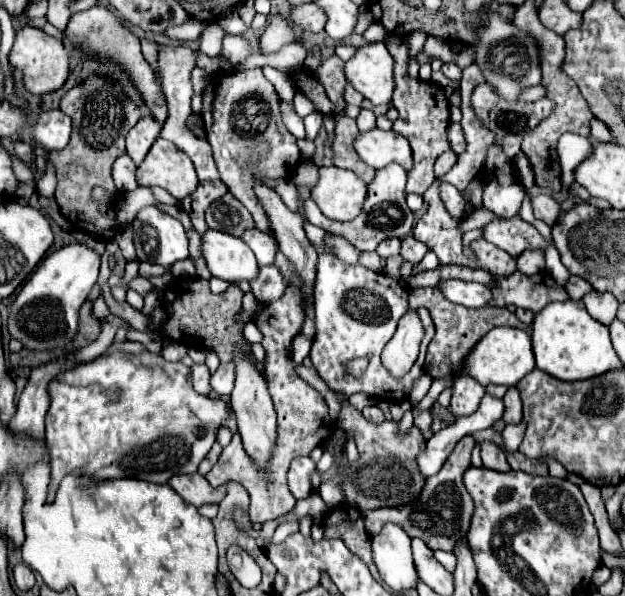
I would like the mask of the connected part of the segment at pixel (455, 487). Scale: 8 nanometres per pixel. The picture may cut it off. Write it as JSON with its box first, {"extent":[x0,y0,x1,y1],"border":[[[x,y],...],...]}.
{"extent":[363,434,477,552],"border":[[[469,434],[463,436],[457,442],[453,454],[447,458],[445,466],[435,476],[427,478],[427,484],[415,504],[401,506],[401,508],[377,508],[377,510],[363,512],[367,532],[371,536],[377,536],[387,522],[393,522],[393,524],[401,526],[411,538],[421,538],[431,550],[453,552],[455,542],[459,542],[461,538],[467,536],[469,522],[473,516],[473,502],[471,502],[469,492],[463,486],[463,472],[471,466],[469,458],[471,458],[471,450],[475,444],[477,442],[473,436],[469,436]]]}

